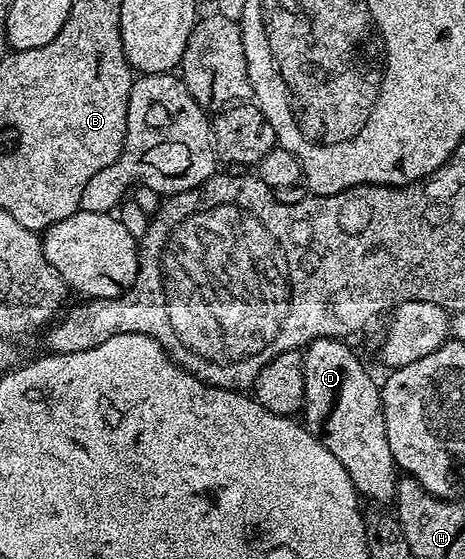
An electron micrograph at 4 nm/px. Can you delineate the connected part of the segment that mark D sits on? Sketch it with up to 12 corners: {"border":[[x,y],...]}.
{"border":[[338,338],[306,345],[305,423],[386,506],[382,394]]}

